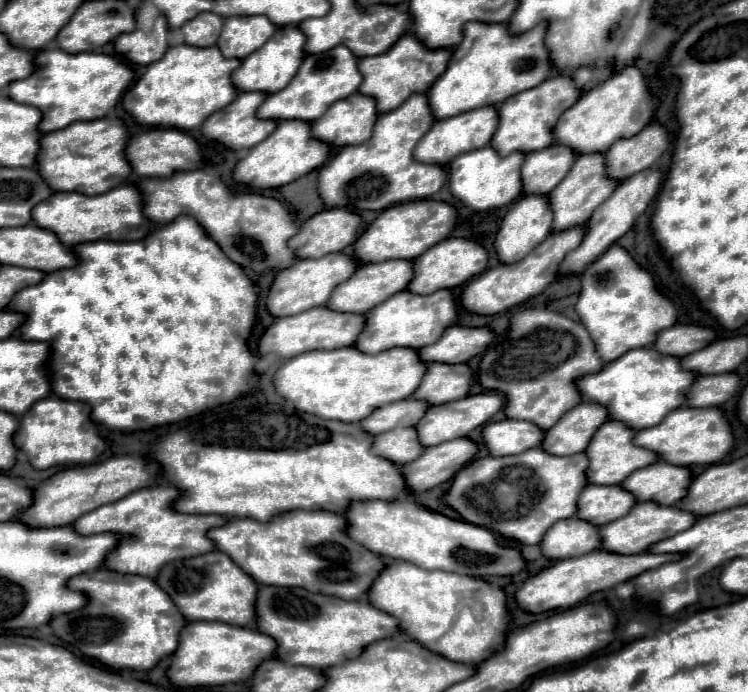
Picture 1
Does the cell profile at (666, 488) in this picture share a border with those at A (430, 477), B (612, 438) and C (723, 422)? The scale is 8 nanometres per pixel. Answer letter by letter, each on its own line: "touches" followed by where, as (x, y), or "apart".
A: apart
B: touches (640, 468)
C: touches (672, 463)

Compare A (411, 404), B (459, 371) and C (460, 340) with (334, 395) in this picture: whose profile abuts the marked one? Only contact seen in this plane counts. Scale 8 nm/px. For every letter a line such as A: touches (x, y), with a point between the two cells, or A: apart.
A: touches (383, 406)
B: touches (422, 380)
C: touches (420, 358)

